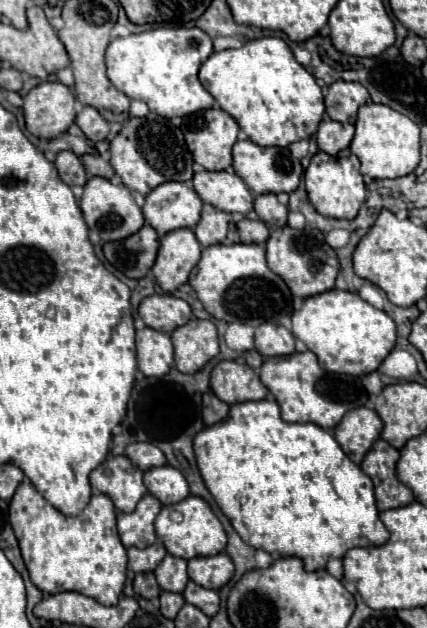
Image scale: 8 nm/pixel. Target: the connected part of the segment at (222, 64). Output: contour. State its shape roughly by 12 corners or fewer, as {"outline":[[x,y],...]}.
{"outline":[[276,36],[200,68],[258,146],[316,134],[316,78]]}

